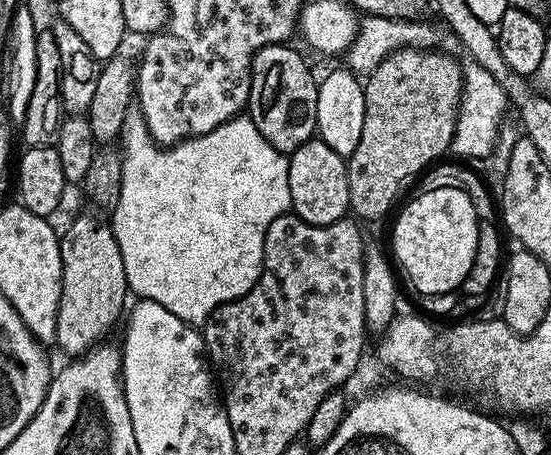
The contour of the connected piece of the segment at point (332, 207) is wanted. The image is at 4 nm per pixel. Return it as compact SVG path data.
M314 138L288 153L289 173L287 186L291 190L292 215L315 226L327 226L331 222L346 219L350 211L349 165L346 157L335 154L319 138Z

